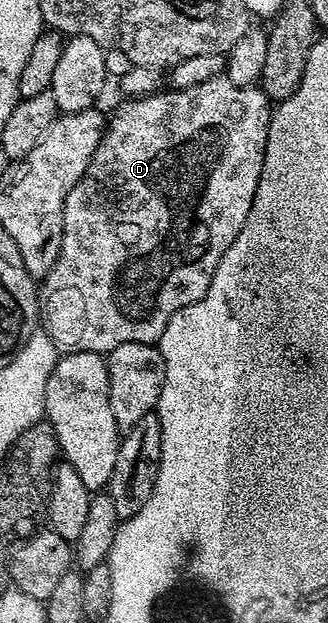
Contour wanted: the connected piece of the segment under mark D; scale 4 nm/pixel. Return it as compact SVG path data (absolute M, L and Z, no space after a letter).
M221 75L194 87L161 91L151 97L137 97L123 103L125 105L118 106L116 114L107 122L98 151L94 151L82 179L78 179L70 195L66 195L62 251L38 289L38 313L42 318L43 331L61 350L73 353L107 355L114 347L122 347L122 343L156 345L162 331L166 331L166 323L170 323L170 315L206 295L210 279L214 279L214 271L218 271L218 259L222 259L222 255L226 255L226 247L238 239L238 231L242 231L242 223L246 223L246 215L250 215L250 203L254 203L254 191L258 191L258 179L266 159L266 139L274 105L263 89L256 85L238 87L238 83L230 83L228 76Z

